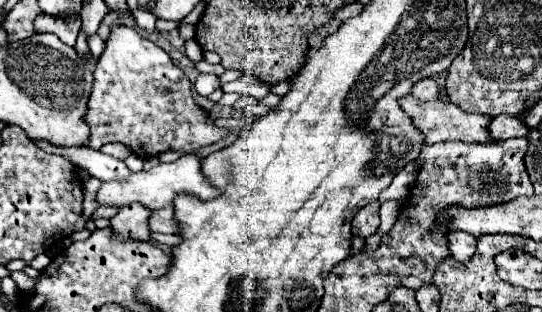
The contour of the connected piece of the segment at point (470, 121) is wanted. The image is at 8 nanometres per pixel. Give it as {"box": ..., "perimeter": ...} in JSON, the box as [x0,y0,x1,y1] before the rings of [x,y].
{"box":[401,96,493,144],"perimeter":[[[413,96],[401,98],[401,108],[413,118],[413,126],[417,126],[421,132],[425,132],[427,144],[437,144],[437,142],[445,142],[445,140],[459,140],[459,142],[465,142],[465,144],[493,142],[493,138],[489,136],[491,116],[477,116],[477,114],[471,114],[471,112],[463,112],[453,102],[443,102],[443,100],[421,102]]]}

